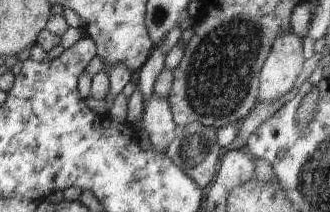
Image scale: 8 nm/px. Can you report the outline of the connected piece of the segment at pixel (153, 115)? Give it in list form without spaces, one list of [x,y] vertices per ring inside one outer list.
[[[154,93],[149,100],[144,100],[143,105],[143,129],[149,135],[152,149],[166,154],[171,142],[176,138],[177,128],[169,104]]]

